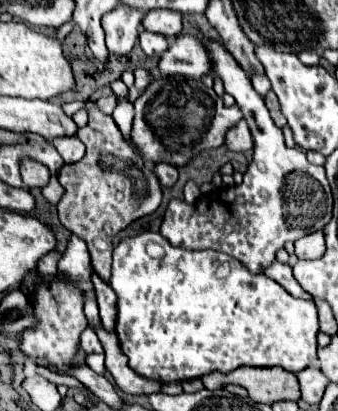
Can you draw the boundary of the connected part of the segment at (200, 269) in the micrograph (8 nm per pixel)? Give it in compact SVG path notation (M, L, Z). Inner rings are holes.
M141 232L133 238L125 238L121 240L115 250L113 250L113 274L111 274L111 288L117 294L117 336L121 342L121 348L125 352L125 356L129 358L129 368L133 368L137 374L157 380L161 384L169 384L169 382L185 382L185 380L195 380L195 378L203 378L205 374L211 374L215 370L219 372L231 372L239 366L263 366L263 368L271 368L271 366L281 366L287 372L301 372L303 368L311 366L317 360L317 332L319 332L319 314L317 314L317 306L313 300L301 300L301 298L293 298L283 286L279 286L275 280L267 278L265 274L253 274L247 270L247 266L243 266L239 260L223 254L223 252L215 252L215 250L185 250L185 248L177 248L171 246L171 242L167 238L163 238L159 232ZM147 244L159 244L165 248L165 258L151 258L147 254Z

